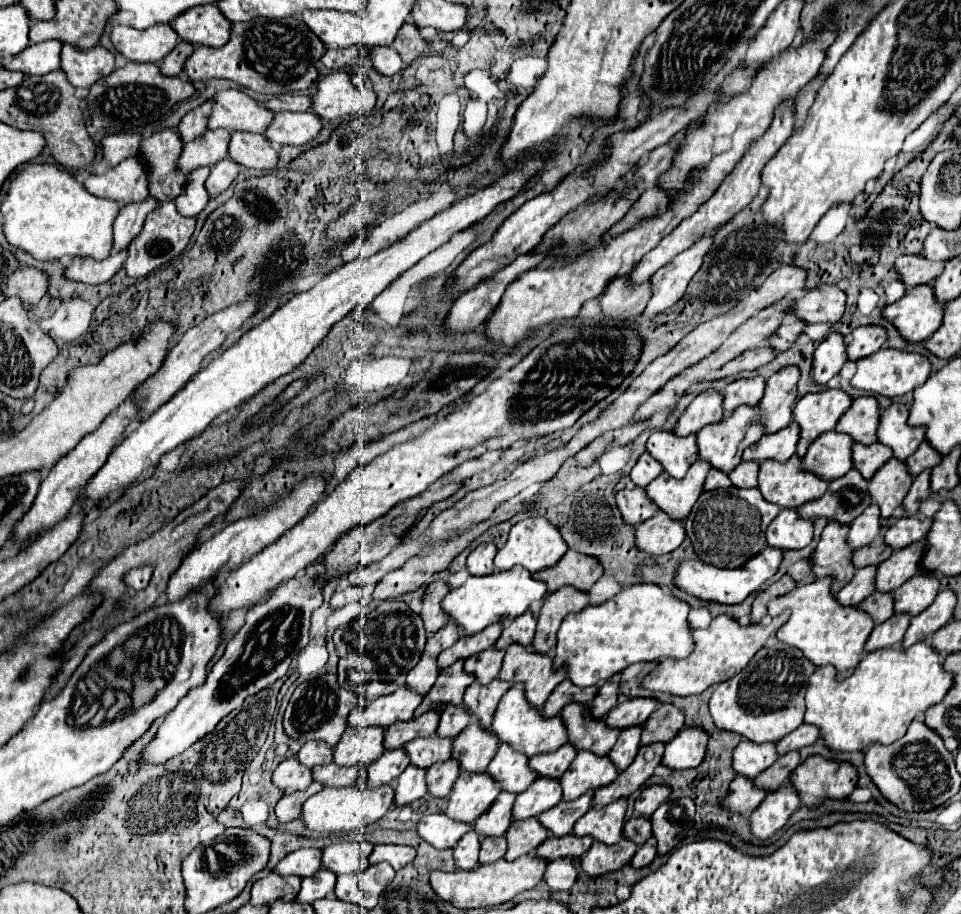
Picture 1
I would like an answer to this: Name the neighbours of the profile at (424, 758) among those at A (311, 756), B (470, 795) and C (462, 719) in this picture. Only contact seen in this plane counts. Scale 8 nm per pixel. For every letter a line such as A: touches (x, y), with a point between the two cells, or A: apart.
A: apart
B: apart
C: touches (444, 736)

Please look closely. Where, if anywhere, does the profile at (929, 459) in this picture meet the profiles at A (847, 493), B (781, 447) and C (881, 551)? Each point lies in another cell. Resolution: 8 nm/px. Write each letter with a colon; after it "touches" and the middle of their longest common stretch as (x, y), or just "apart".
A: apart
B: apart
C: apart

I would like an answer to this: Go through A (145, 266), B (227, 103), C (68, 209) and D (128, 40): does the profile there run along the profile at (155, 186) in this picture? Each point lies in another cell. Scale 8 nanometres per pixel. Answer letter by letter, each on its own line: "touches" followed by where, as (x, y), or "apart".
A: touches (167, 201)
B: apart
C: apart
D: apart

